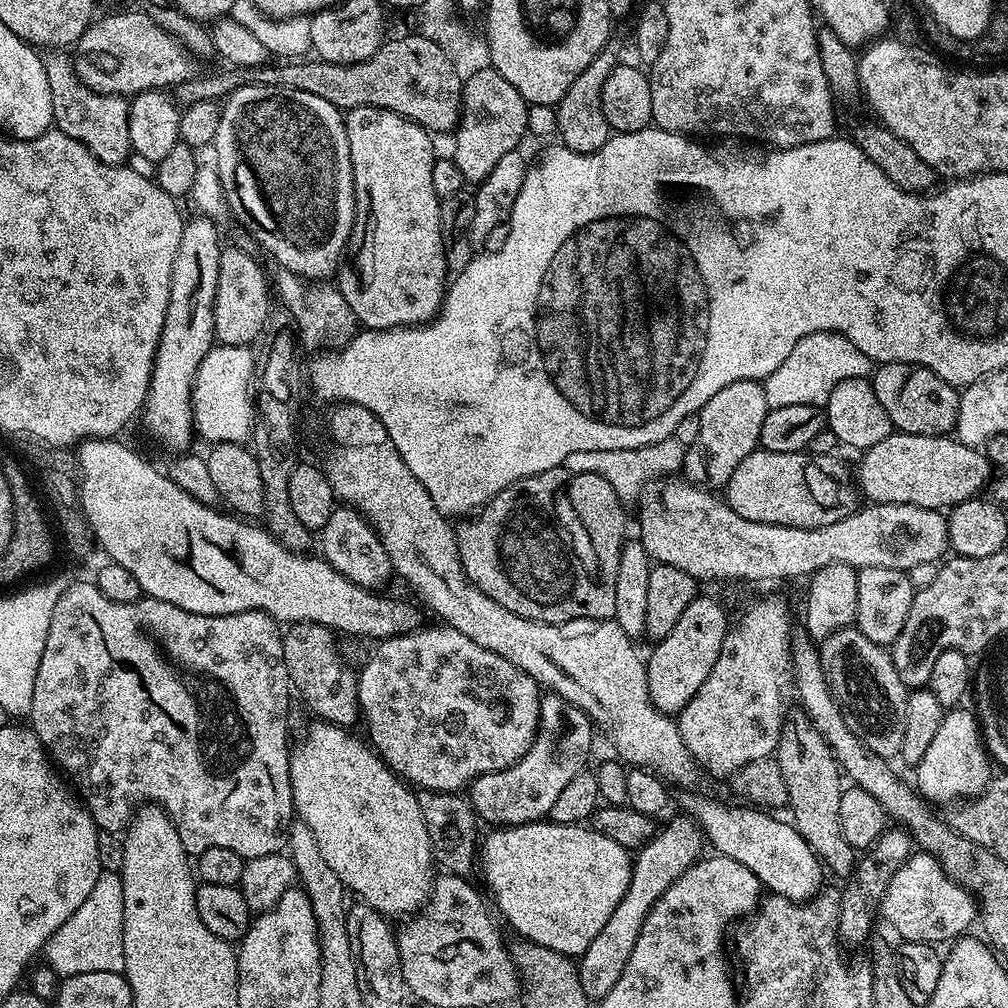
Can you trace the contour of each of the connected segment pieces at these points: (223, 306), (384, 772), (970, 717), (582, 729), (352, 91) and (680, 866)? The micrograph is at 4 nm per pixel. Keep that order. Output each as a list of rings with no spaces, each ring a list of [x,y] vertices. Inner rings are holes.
[[[240,246],[228,248],[221,247],[218,258],[218,290],[214,302],[214,330],[216,340],[226,346],[246,348],[255,345],[264,336],[268,323],[268,290],[270,294],[270,278],[264,274],[263,268],[255,260],[251,251],[245,251]]]
[[[316,722],[316,725],[304,736],[304,741],[300,745],[291,749],[288,758],[288,769],[290,770],[290,782],[292,783],[292,806],[299,823],[310,826],[310,831],[314,833],[314,838],[318,841],[318,847],[322,849],[322,858],[326,858],[338,878],[342,878],[345,889],[349,893],[357,892],[361,896],[363,903],[371,909],[383,914],[385,917],[404,916],[415,914],[420,911],[428,902],[428,897],[432,894],[434,883],[434,857],[432,855],[432,843],[430,834],[426,830],[426,822],[422,818],[420,801],[417,793],[410,790],[409,785],[389,765],[385,764],[375,751],[363,739],[355,740],[353,733],[347,728],[339,728],[336,724],[327,722]]]
[[[956,706],[945,711],[942,726],[938,726],[938,734],[934,734],[934,742],[930,742],[926,754],[922,754],[922,762],[915,765],[914,784],[925,797],[948,798],[948,801],[956,802],[983,792],[994,776],[994,768],[992,770],[991,767],[993,765],[984,746],[980,721],[975,711],[968,709],[967,712],[964,706]]]
[[[555,694],[542,700],[540,726],[536,741],[517,764],[501,772],[487,772],[470,785],[470,803],[481,821],[489,820],[492,826],[534,824],[543,821],[558,802],[558,794],[570,786],[573,778],[585,771],[584,763],[592,752],[594,725],[578,706]]]
[[[414,32],[394,40],[387,39],[370,59],[362,63],[310,61],[290,62],[287,63],[290,64],[288,66],[254,66],[253,84],[272,84],[306,90],[307,93],[315,94],[341,110],[361,108],[364,105],[390,109],[434,134],[446,131],[449,133],[459,123],[463,80],[442,48],[421,33]]]
[[[679,814],[664,829],[655,835],[637,851],[633,859],[630,886],[623,895],[622,902],[615,907],[609,922],[603,926],[601,934],[590,942],[590,946],[580,957],[577,968],[582,982],[583,992],[592,1000],[601,1000],[618,982],[630,953],[637,941],[638,934],[645,922],[645,916],[654,902],[670,887],[686,869],[691,868],[703,855],[702,844],[705,835],[700,825],[688,814]]]

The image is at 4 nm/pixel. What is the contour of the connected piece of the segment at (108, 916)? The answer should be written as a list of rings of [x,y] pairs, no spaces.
[[[101,870],[98,882],[90,889],[86,902],[58,926],[42,953],[47,967],[53,968],[57,976],[73,976],[74,974],[94,974],[98,970],[123,973],[124,951],[122,950],[122,878],[119,872]]]

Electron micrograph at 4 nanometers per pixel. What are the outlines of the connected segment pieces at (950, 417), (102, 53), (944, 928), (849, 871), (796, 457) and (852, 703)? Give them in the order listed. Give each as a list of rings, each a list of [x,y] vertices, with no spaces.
[[[881,364],[871,377],[874,395],[897,432],[915,436],[946,436],[956,427],[960,409],[957,385],[946,382],[934,370],[920,364]]]
[[[131,10],[132,12],[118,12],[114,16],[104,16],[93,19],[82,38],[74,45],[74,67],[76,76],[81,82],[94,92],[102,95],[120,96],[131,98],[139,92],[155,92],[168,90],[173,86],[186,83],[197,75],[197,61],[192,53],[188,52],[177,40],[164,30],[154,18],[150,18],[145,12]]]
[[[916,850],[894,874],[882,901],[888,924],[904,942],[940,946],[943,940],[955,941],[978,920],[978,904],[968,889],[946,874],[931,853]]]
[[[796,710],[793,716],[791,713],[790,718],[785,719],[784,729],[780,731],[780,745],[776,747],[774,759],[778,762],[778,766],[782,766],[782,778],[786,778],[787,807],[792,808],[793,817],[791,816],[791,819],[794,821],[797,831],[816,851],[816,856],[831,875],[833,872],[836,876],[851,877],[855,873],[858,863],[858,852],[857,849],[849,846],[846,838],[842,838],[842,822],[838,822],[838,805],[842,803],[842,794],[844,793],[842,783],[840,784],[840,780],[842,781],[840,764],[834,758],[830,746],[822,738],[822,734],[813,726],[803,711]]]
[[[757,450],[751,452],[745,460],[730,474],[726,485],[726,499],[728,505],[739,516],[750,522],[763,524],[777,524],[778,526],[794,526],[795,528],[821,528],[830,526],[834,522],[842,522],[842,518],[852,515],[858,507],[858,485],[853,473],[839,460],[839,455],[828,456],[809,455],[807,451],[766,452]]]
[[[855,626],[840,628],[838,631],[830,633],[826,639],[819,641],[818,647],[820,649],[822,670],[826,674],[826,682],[834,694],[838,706],[842,710],[842,718],[846,718],[846,726],[850,726],[850,730],[854,730],[854,734],[858,734],[858,738],[862,738],[862,742],[866,742],[866,746],[870,746],[870,750],[874,750],[874,754],[878,754],[885,758],[899,757],[900,751],[902,750],[902,737],[906,735],[906,702],[908,701],[910,689],[902,682],[902,678],[898,674],[898,670],[892,661],[889,649],[879,644],[875,644],[874,642],[870,642],[870,638],[866,638],[866,634],[862,634],[860,629]]]

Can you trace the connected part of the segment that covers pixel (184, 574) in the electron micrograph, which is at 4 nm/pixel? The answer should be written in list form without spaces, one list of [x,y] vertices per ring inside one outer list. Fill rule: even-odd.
[[[93,438],[83,441],[75,449],[74,455],[78,465],[80,509],[84,511],[84,516],[88,519],[88,525],[92,528],[95,543],[99,547],[100,544],[104,547],[104,552],[108,555],[105,557],[111,563],[118,566],[126,566],[126,570],[130,570],[130,574],[134,574],[134,578],[138,578],[138,586],[145,597],[161,600],[162,602],[170,602],[182,610],[193,612],[194,614],[202,614],[203,616],[225,616],[226,614],[238,614],[239,612],[265,612],[273,620],[284,626],[314,622],[333,629],[340,634],[349,632],[352,636],[369,636],[372,642],[389,640],[392,636],[402,636],[407,632],[415,632],[417,628],[421,627],[420,612],[414,605],[407,604],[404,600],[391,600],[388,596],[380,596],[384,594],[379,591],[369,590],[350,582],[348,578],[338,574],[338,570],[334,570],[334,566],[330,566],[327,560],[319,555],[316,555],[316,557],[312,556],[313,554],[292,552],[286,545],[281,544],[279,540],[269,534],[267,527],[261,526],[259,523],[249,522],[247,519],[241,518],[236,514],[229,514],[227,511],[224,511],[225,513],[219,512],[219,507],[203,504],[194,498],[190,498],[190,494],[186,494],[186,490],[182,490],[182,486],[174,483],[161,469],[159,472],[150,461],[139,456],[134,449],[127,448],[120,441],[120,438]]]

